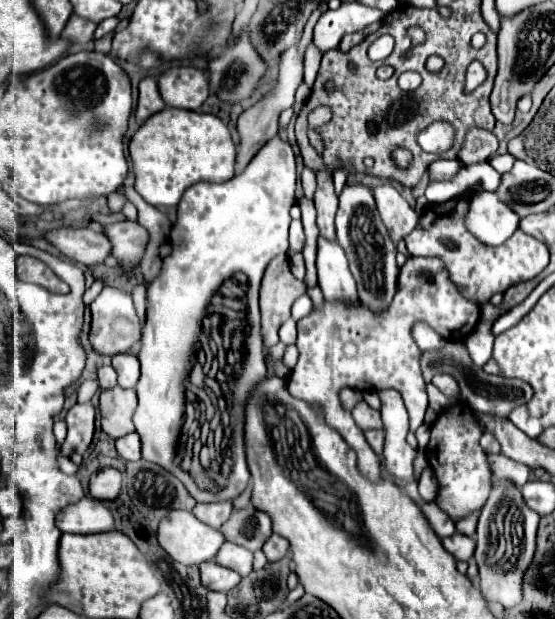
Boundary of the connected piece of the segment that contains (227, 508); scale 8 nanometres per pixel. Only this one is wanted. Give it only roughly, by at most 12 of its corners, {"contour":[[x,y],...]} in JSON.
{"contour":[[231,502],[195,504],[193,514],[219,530],[231,516]]}

